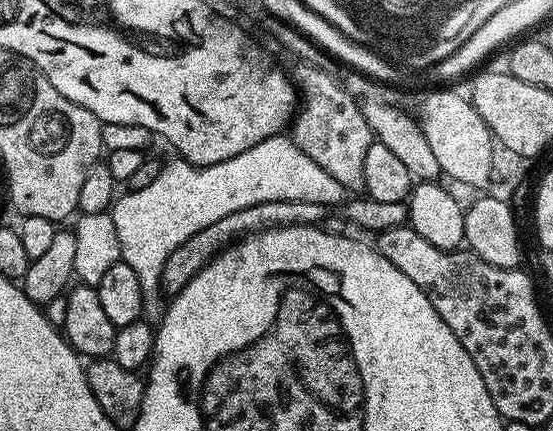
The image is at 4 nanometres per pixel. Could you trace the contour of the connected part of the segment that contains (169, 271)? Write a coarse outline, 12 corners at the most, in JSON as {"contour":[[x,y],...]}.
{"contour":[[256,204],[199,230],[167,258],[161,288],[176,294],[224,242],[278,224],[313,222],[315,204]]}

